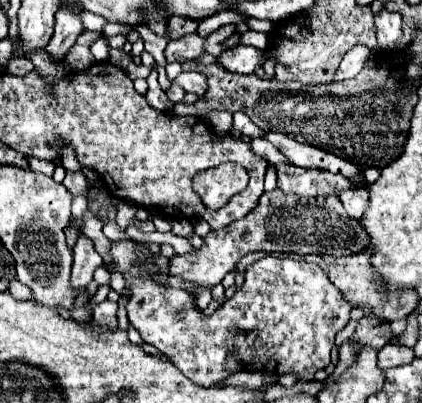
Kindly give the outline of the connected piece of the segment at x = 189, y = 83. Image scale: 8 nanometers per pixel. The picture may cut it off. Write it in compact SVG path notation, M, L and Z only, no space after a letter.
M183 72L175 80L175 84L179 84L185 92L195 92L199 96L199 100L207 92L207 78L203 78L203 72Z

